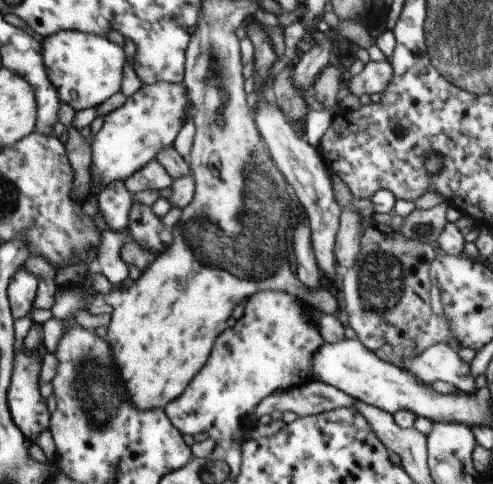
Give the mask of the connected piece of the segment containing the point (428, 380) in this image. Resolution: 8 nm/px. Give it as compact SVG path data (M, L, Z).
M445 343L431 346L422 354L407 359L402 363L402 368L427 385L441 381L454 386L456 393L473 395L476 392L468 364L460 360Z

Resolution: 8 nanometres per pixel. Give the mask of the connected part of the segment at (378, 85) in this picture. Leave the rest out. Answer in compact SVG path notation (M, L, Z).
M388 59L383 62L368 61L359 74L346 76L343 92L360 97L362 94L379 94L391 81L393 72Z

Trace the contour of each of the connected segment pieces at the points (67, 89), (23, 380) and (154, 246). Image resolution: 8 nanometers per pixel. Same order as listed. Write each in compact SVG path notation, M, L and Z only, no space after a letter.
M60 31L43 38L39 52L47 79L59 103L69 105L75 112L97 107L97 104L119 90L125 54L121 46L109 42L105 36L81 31Z
M23 345L17 346L13 354L12 372L10 375L10 384L7 387L6 400L9 404L10 417L13 419L15 426L22 431L23 438L30 440L30 444L36 444L34 441L37 436L47 428L49 414L45 410L45 400L41 400L37 392L37 372L39 372L39 356L37 350L23 353Z
M133 203L128 217L128 234L141 249L154 253L163 253L173 244L171 229L165 228L150 207L142 203Z

